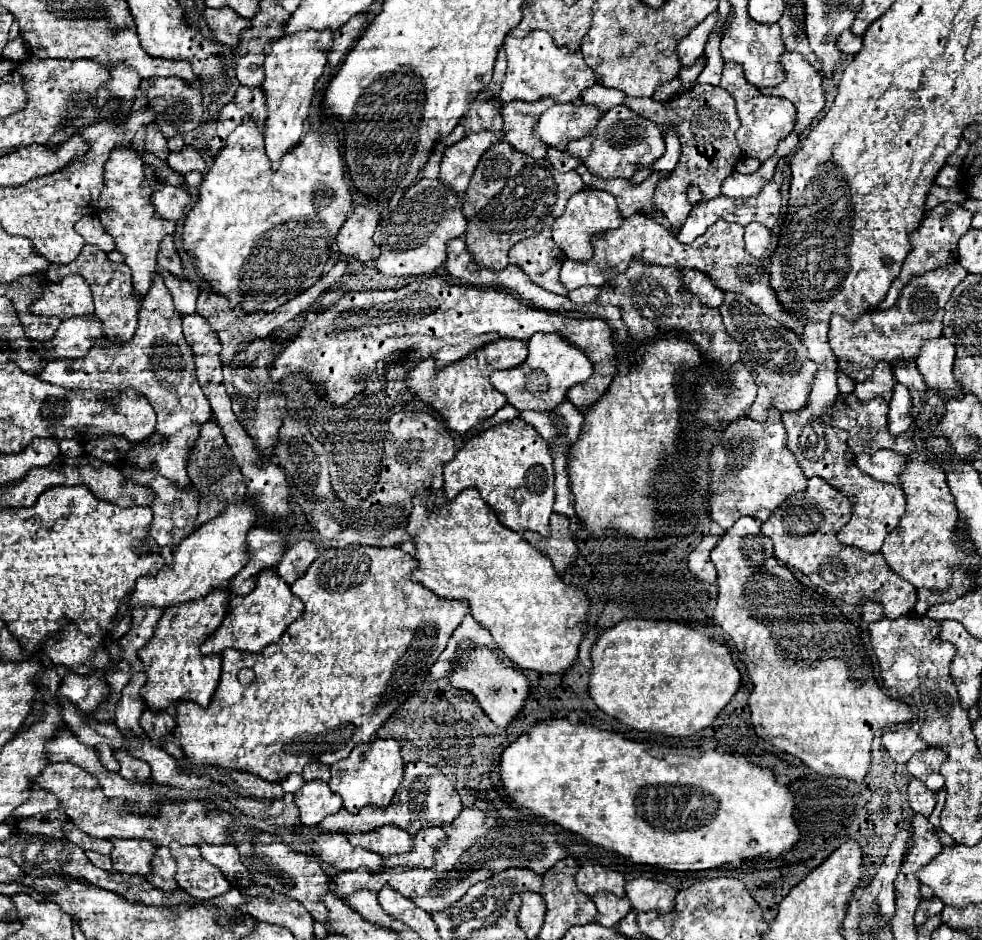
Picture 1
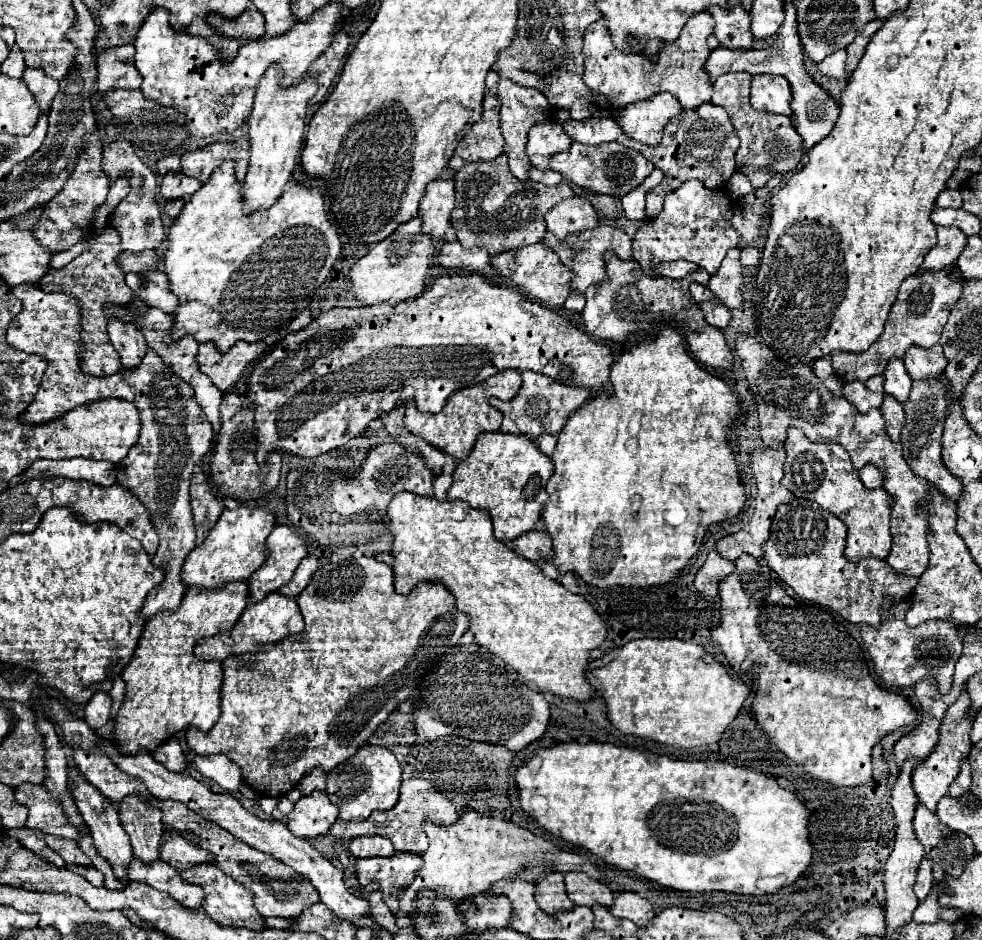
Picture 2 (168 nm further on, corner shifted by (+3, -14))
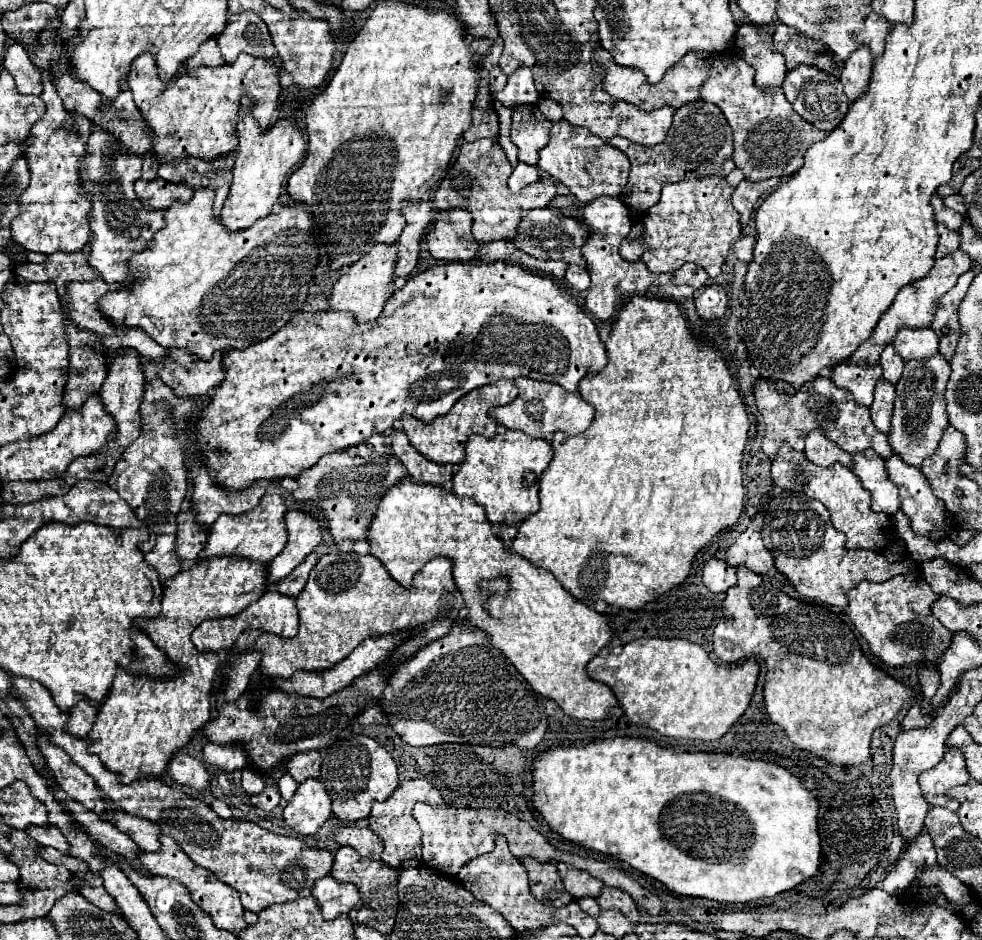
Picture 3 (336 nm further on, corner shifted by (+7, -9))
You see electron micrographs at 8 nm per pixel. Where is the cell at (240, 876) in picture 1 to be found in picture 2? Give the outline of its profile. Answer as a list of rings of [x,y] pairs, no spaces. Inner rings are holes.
[[[164,832],[160,842],[160,858],[176,870],[186,870],[194,864],[212,862],[210,852],[188,844],[188,840],[184,840],[182,836],[168,836],[168,832]]]

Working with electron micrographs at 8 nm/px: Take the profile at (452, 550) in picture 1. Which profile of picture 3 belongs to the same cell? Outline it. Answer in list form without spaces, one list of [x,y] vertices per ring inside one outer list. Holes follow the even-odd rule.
[[[406,477],[406,479],[402,479],[400,483],[396,483],[394,487],[390,487],[388,493],[382,497],[380,507],[378,507],[376,515],[374,515],[372,525],[370,525],[370,531],[368,531],[368,539],[370,539],[370,553],[382,561],[382,565],[386,567],[386,571],[390,573],[390,577],[392,577],[398,585],[402,585],[402,587],[410,587],[412,577],[414,577],[414,575],[416,575],[416,573],[418,573],[430,559],[434,559],[434,557],[446,557],[446,559],[450,559],[452,569],[454,569],[454,581],[456,581],[456,587],[460,589],[460,593],[462,593],[462,597],[464,597],[464,605],[466,605],[468,611],[470,611],[470,613],[468,613],[468,621],[472,623],[472,627],[482,629],[482,631],[490,637],[490,643],[492,643],[496,649],[500,649],[500,651],[504,653],[504,657],[518,669],[518,673],[532,685],[532,689],[538,691],[538,693],[544,695],[544,697],[554,699],[554,701],[562,707],[562,711],[564,711],[566,715],[570,715],[570,717],[576,717],[576,719],[590,719],[590,721],[600,721],[600,719],[606,719],[606,717],[608,717],[608,709],[616,705],[616,697],[614,697],[614,693],[612,693],[604,683],[594,683],[594,681],[586,675],[586,665],[588,665],[588,661],[590,661],[590,659],[592,659],[604,645],[608,645],[608,641],[610,641],[610,625],[608,625],[608,619],[606,619],[604,615],[596,613],[594,609],[590,609],[588,605],[584,605],[582,601],[574,599],[574,595],[570,595],[570,593],[568,593],[568,591],[554,579],[554,575],[552,575],[550,571],[546,571],[546,569],[542,569],[542,567],[534,567],[530,561],[524,561],[520,555],[510,553],[508,547],[502,543],[502,539],[498,539],[498,537],[494,535],[492,525],[490,525],[490,521],[488,521],[488,517],[486,517],[484,507],[480,507],[478,503],[472,503],[470,499],[456,499],[454,495],[450,495],[450,491],[442,489],[440,485],[418,483],[418,481],[412,481],[410,477]],[[500,575],[502,575],[504,579],[508,579],[508,583],[510,583],[508,593],[506,593],[506,595],[484,593],[484,591],[482,591],[482,581],[500,579]]]

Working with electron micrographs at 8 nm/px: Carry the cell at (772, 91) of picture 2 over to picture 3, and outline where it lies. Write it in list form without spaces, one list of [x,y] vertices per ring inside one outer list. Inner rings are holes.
[[[742,25],[734,35],[736,53],[748,61],[754,71],[754,83],[760,89],[780,89],[786,73],[784,57],[774,49],[772,37],[764,31],[764,27]]]

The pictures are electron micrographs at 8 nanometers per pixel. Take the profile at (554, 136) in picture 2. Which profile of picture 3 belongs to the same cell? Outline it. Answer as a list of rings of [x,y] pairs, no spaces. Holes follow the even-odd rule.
[[[522,105],[512,117],[512,141],[518,147],[518,159],[528,165],[538,163],[538,151],[550,141],[552,123],[546,119],[536,119],[526,123],[526,105]]]

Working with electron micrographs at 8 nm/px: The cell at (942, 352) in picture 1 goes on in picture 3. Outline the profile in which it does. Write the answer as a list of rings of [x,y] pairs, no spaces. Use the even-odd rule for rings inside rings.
[[[900,329],[892,343],[896,353],[904,359],[928,359],[938,353],[938,337],[932,329]]]

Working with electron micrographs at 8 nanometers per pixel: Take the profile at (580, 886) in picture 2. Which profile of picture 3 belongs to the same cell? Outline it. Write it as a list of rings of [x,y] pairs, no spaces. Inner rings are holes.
[[[556,863],[556,865],[558,865],[558,873],[560,873],[560,879],[564,881],[566,891],[574,899],[582,899],[586,895],[590,895],[590,897],[598,897],[600,895],[604,885],[596,877],[592,877],[590,873],[580,871],[576,867],[568,867],[566,863]]]

